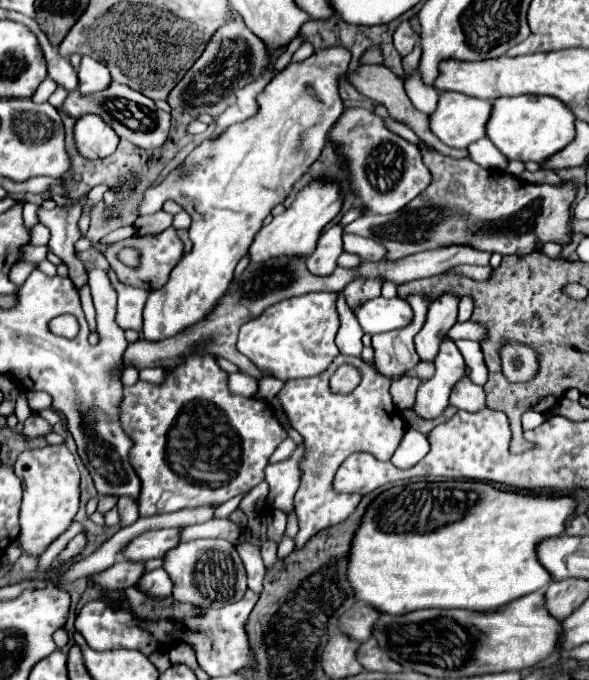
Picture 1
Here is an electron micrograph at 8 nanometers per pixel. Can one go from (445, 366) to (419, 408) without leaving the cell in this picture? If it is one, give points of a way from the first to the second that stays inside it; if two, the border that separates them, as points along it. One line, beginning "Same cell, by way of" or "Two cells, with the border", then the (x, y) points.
Same cell, by way of (430, 385)

